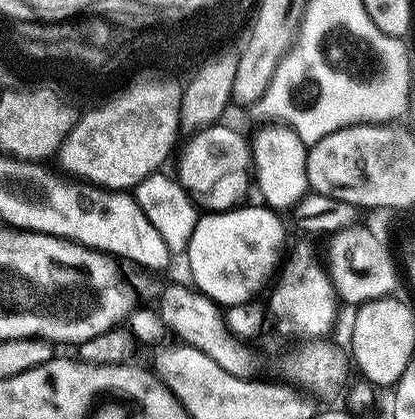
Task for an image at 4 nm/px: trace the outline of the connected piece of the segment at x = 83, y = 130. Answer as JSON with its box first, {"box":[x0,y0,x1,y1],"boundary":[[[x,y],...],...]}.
{"box":[57,77,183,191],"boundary":[[[158,77],[143,84],[133,86],[127,90],[121,98],[111,102],[107,108],[99,104],[99,112],[92,108],[86,109],[76,119],[74,128],[67,134],[57,155],[61,160],[60,167],[83,179],[84,181],[100,185],[104,189],[128,191],[134,189],[145,177],[158,171],[170,154],[176,140],[177,134],[181,132],[179,124],[180,107],[183,100],[183,86],[181,82],[167,78]]]}

